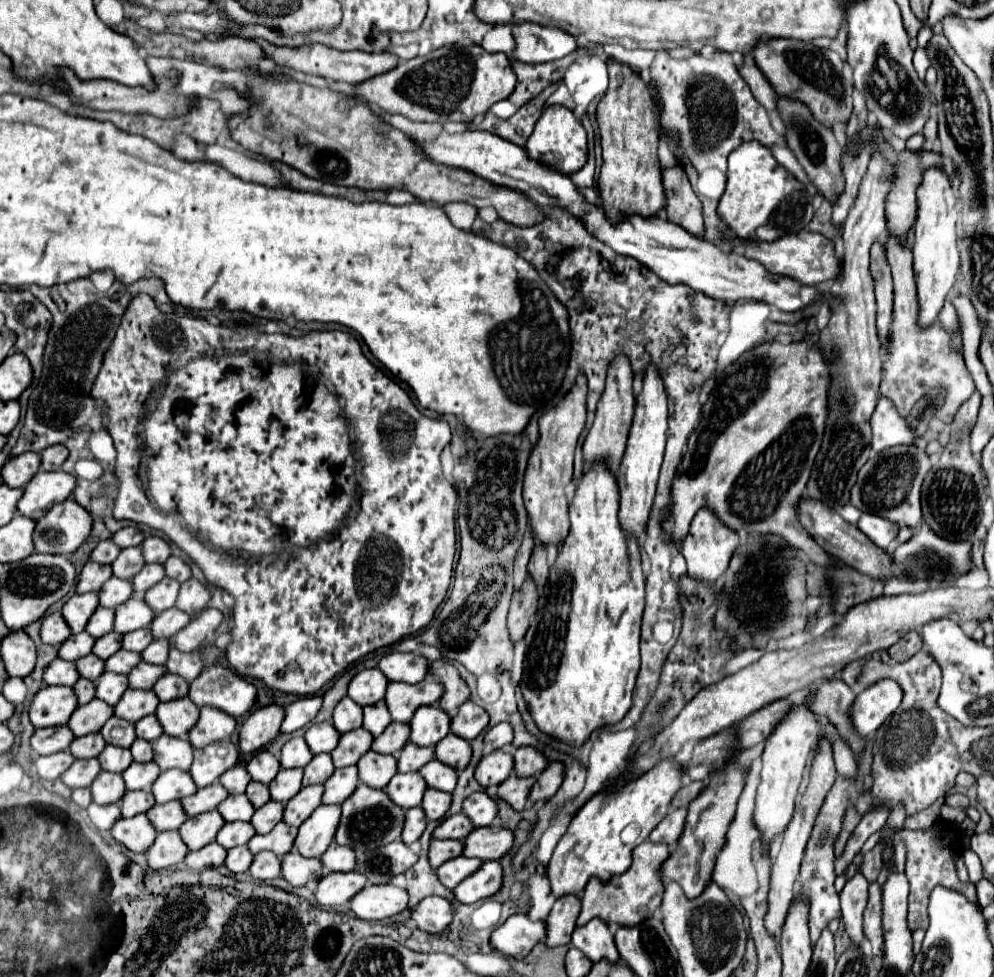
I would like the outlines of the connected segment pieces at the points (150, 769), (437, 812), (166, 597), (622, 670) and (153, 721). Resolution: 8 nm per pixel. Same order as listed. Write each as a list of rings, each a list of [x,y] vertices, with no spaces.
[[[133,761],[121,775],[123,775],[123,781],[125,781],[127,789],[149,791],[159,773],[161,773],[161,769],[153,761],[147,761],[147,763],[135,763]]]
[[[427,789],[425,795],[423,795],[423,803],[421,803],[421,807],[423,807],[427,819],[431,819],[431,821],[439,821],[439,819],[447,813],[449,803],[451,803],[449,793],[445,793],[445,791],[437,791],[437,789]]]
[[[165,577],[161,579],[157,585],[153,585],[147,593],[145,593],[145,603],[155,611],[161,613],[165,609],[171,609],[175,605],[177,599],[177,591],[179,591],[179,583]]]
[[[593,465],[585,475],[581,485],[575,491],[575,497],[569,505],[569,521],[571,521],[571,529],[569,535],[557,555],[557,561],[549,573],[549,581],[545,587],[545,593],[539,599],[539,609],[529,625],[529,631],[525,635],[525,643],[527,643],[527,653],[525,653],[525,667],[523,667],[523,681],[521,681],[521,693],[523,699],[529,707],[529,713],[533,717],[533,721],[537,723],[539,731],[545,735],[553,735],[555,739],[563,741],[569,747],[581,747],[593,731],[609,727],[613,723],[619,723],[631,709],[631,695],[635,689],[635,679],[637,679],[637,671],[639,671],[639,627],[641,627],[641,615],[643,615],[643,607],[645,607],[645,581],[643,581],[643,573],[641,573],[641,557],[639,557],[639,545],[635,543],[635,539],[627,537],[621,527],[619,527],[619,519],[617,519],[617,511],[619,511],[619,493],[617,493],[617,481],[615,477],[605,469],[605,465]]]
[[[147,715],[145,719],[139,719],[135,723],[135,733],[139,739],[145,739],[145,741],[153,741],[157,739],[163,731],[161,731],[161,725],[157,725],[157,717],[155,715]]]

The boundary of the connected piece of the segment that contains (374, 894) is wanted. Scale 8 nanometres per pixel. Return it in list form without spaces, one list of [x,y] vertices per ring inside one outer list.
[[[367,885],[351,901],[351,911],[365,921],[379,921],[393,917],[407,909],[407,891],[393,885]]]

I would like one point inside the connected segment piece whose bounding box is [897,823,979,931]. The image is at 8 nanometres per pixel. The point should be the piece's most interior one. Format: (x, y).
(930, 854)

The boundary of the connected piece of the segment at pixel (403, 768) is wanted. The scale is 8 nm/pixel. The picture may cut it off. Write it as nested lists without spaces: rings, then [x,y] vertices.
[[[407,743],[399,757],[397,757],[397,771],[399,773],[409,773],[409,771],[419,771],[425,763],[435,759],[431,747],[417,747],[413,743]]]

